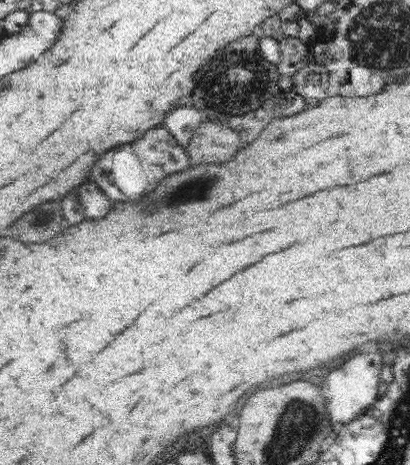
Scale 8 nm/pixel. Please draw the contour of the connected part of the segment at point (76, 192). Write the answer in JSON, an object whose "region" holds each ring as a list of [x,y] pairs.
{"region":[[[87,178],[79,186],[75,186],[71,194],[73,194],[75,202],[81,206],[81,210],[93,220],[105,216],[111,208],[111,200],[91,178]]]}

